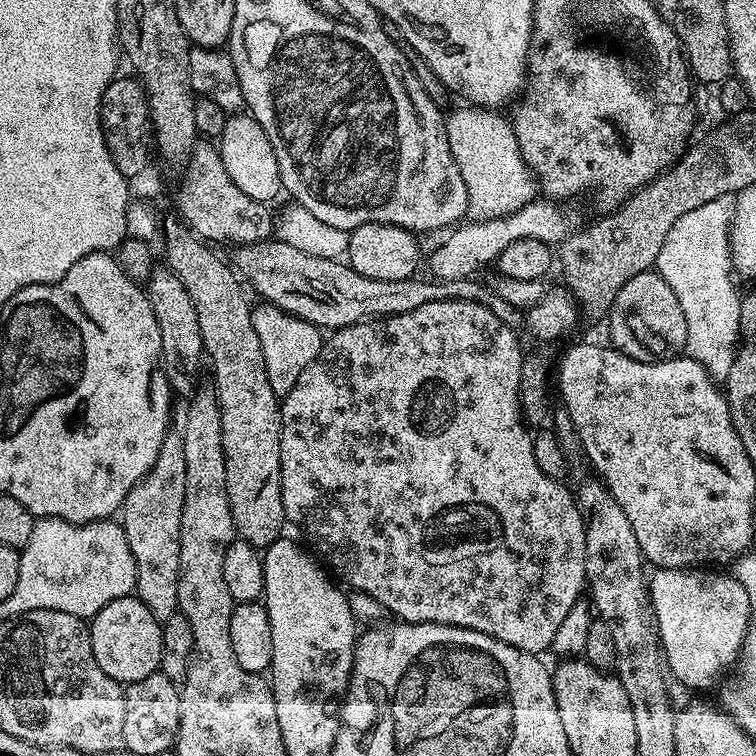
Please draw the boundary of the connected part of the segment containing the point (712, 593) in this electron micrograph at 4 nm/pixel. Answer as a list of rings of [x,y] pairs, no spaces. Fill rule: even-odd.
[[[689,566],[655,569],[650,576],[648,595],[650,616],[667,671],[671,675],[673,672],[688,688],[712,688],[716,679],[718,684],[725,675],[723,672],[740,659],[740,647],[750,622],[746,590],[727,571]]]

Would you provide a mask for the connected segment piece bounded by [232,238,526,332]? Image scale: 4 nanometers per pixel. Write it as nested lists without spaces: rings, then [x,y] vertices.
[[[277,238],[239,245],[233,252],[233,267],[239,275],[246,276],[265,303],[276,305],[283,312],[300,317],[319,328],[345,328],[346,325],[358,324],[363,320],[409,313],[427,302],[448,300],[473,302],[486,310],[491,317],[500,320],[509,330],[520,332],[526,326],[523,309],[510,305],[506,298],[494,293],[491,285],[482,284],[473,277],[446,281],[428,278],[420,280],[416,276],[393,281],[366,278],[343,261],[310,256]]]

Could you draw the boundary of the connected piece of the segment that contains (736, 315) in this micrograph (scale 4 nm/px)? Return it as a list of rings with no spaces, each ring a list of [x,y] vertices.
[[[723,196],[702,202],[702,206],[690,210],[690,214],[682,214],[682,218],[670,226],[670,234],[666,234],[666,242],[662,242],[662,250],[658,250],[654,265],[666,286],[674,290],[678,306],[682,306],[682,315],[686,318],[684,352],[717,382],[723,382],[730,374],[740,343],[742,296],[736,293],[732,244],[728,240],[733,207],[733,197]]]

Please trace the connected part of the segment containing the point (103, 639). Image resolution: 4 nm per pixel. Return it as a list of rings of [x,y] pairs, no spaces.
[[[133,594],[114,598],[98,614],[91,617],[90,631],[94,658],[110,678],[127,686],[160,671],[162,658],[162,624],[138,597]]]

